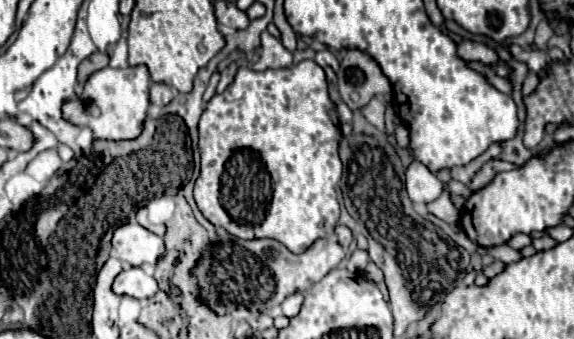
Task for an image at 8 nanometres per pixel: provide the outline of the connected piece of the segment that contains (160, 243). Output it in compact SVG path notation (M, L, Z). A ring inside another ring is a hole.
M126 222L114 230L112 250L118 260L132 266L154 266L164 254L164 240L136 222Z

